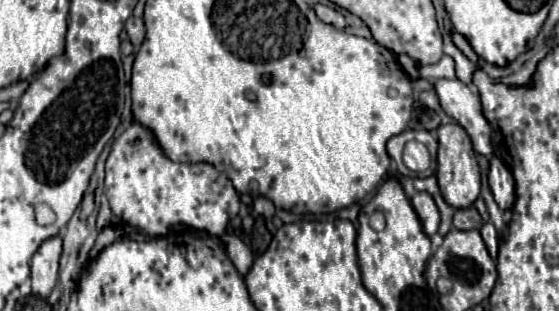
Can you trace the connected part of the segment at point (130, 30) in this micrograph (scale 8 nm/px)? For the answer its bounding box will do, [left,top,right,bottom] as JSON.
[125,17,145,49]

